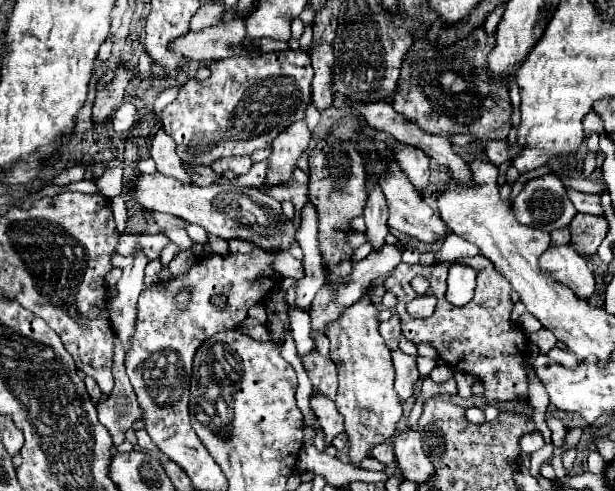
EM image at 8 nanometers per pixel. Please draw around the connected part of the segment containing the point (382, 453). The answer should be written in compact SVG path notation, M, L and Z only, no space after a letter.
M384 442L384 444L376 446L376 448L372 450L372 456L374 456L376 460L380 460L382 464L392 464L392 462L394 462L394 450L392 450L392 444Z

